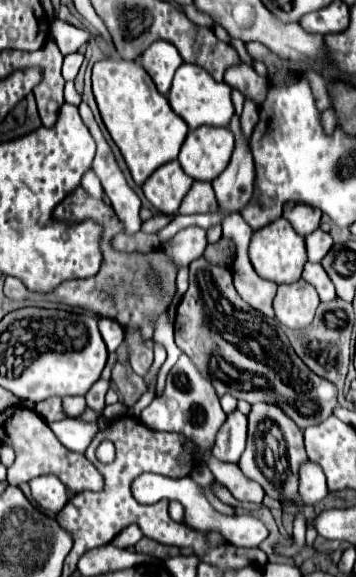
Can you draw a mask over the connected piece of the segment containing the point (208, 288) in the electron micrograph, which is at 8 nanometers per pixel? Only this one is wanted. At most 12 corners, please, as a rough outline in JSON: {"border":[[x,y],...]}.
{"border":[[189,265],[175,343],[221,395],[301,429],[337,387],[297,357],[231,271]]}

